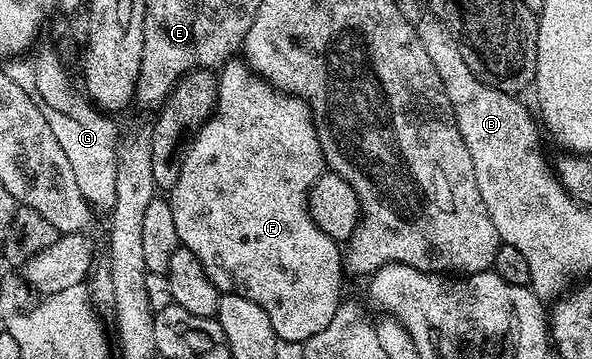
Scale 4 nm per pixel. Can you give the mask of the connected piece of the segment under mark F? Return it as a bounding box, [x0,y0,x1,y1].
[168,60,344,343]

